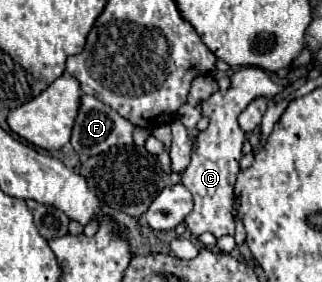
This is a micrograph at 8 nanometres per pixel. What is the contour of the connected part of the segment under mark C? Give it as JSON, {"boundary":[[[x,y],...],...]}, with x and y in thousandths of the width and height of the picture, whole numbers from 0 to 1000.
{"boundary":[[[752,238],[720,266],[720,309],[702,323],[671,323],[646,358],[627,365],[634,408],[652,422],[652,443],[615,479],[609,528],[596,543],[590,585],[565,606],[565,656],[602,699],[602,741],[571,777],[584,819],[596,833],[627,833],[652,819],[671,848],[696,833],[727,833],[727,762],[720,762],[720,713],[727,713],[727,642],[745,606],[752,564],[752,507],[764,472],[739,450],[739,408],[801,344],[851,344],[876,330],[888,301],[851,294],[826,252],[801,238]]]}

